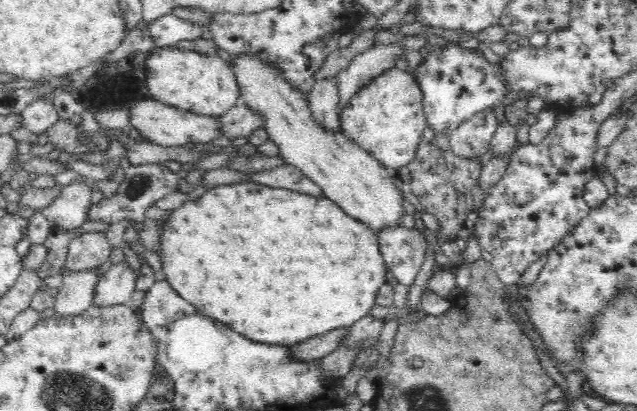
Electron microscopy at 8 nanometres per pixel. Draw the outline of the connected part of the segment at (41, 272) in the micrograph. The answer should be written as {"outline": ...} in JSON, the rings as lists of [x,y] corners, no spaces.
{"outline":[[[52,228],[44,242],[47,248],[46,258],[42,266],[35,270],[41,279],[61,273],[65,268],[66,258],[68,258],[68,246],[76,236],[80,236],[80,230],[77,228]]]}

